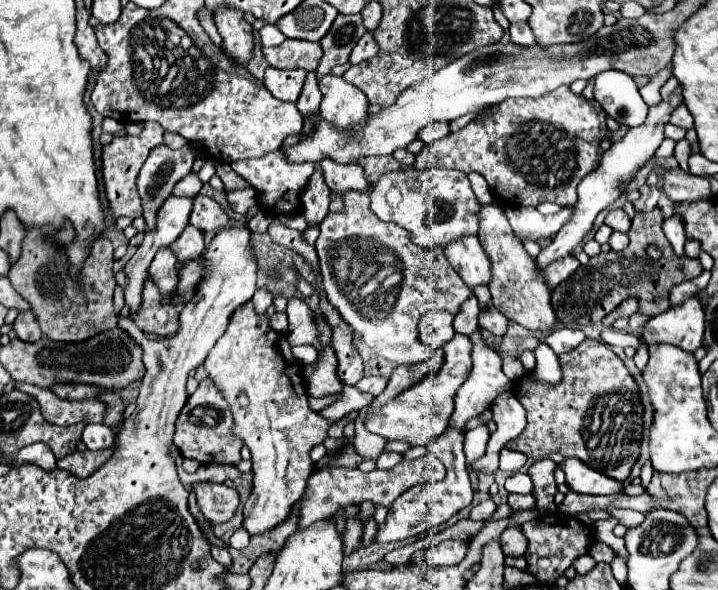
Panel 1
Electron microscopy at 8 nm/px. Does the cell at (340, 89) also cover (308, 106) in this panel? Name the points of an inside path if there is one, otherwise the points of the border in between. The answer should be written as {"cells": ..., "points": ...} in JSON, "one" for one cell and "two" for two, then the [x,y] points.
{"cells":"two","points":[[317,77],[317,83],[321,95],[323,96],[320,108],[320,118]]}

